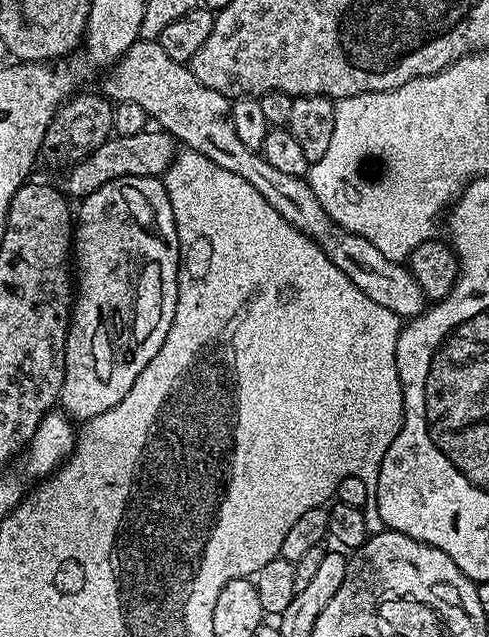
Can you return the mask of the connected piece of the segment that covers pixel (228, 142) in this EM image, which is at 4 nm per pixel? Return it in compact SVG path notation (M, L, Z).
M159 40L134 42L107 73L108 78L102 88L103 96L113 103L138 103L149 118L155 124L157 121L160 124L157 126L163 132L172 134L177 142L185 141L183 144L187 148L206 155L206 159L218 163L218 167L226 167L226 171L234 171L234 175L242 175L242 179L246 179L246 183L250 183L250 187L254 187L254 191L258 191L258 195L262 195L262 199L266 199L266 203L270 203L270 207L274 207L274 211L278 211L286 223L315 241L342 271L342 275L346 275L346 279L350 279L350 283L354 283L362 295L366 295L368 301L378 303L378 307L386 307L386 311L394 311L394 315L401 319L418 317L424 312L426 298L411 268L386 259L386 255L382 255L382 251L378 251L378 247L370 243L367 237L343 229L332 221L305 178L286 175L286 171L270 167L263 155L244 146L238 131L234 131L232 101L198 83L185 62L170 59L170 55L162 51Z

